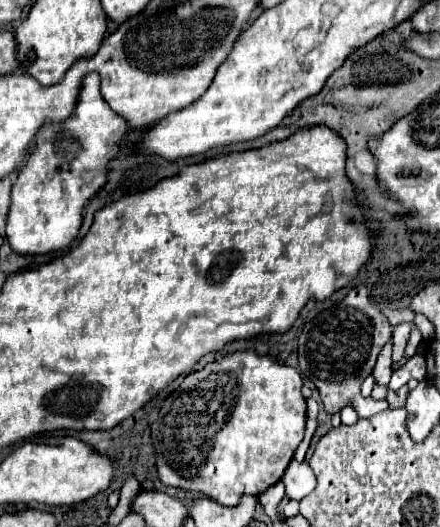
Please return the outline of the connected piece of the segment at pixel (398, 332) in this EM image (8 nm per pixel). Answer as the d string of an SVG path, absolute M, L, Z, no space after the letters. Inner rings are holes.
M399 323L393 327L393 337L391 337L393 363L399 363L403 359L403 351L405 351L405 345L409 339L409 331L411 331L411 323Z

